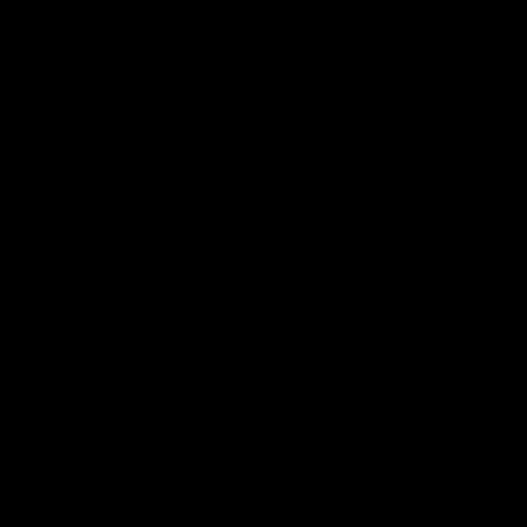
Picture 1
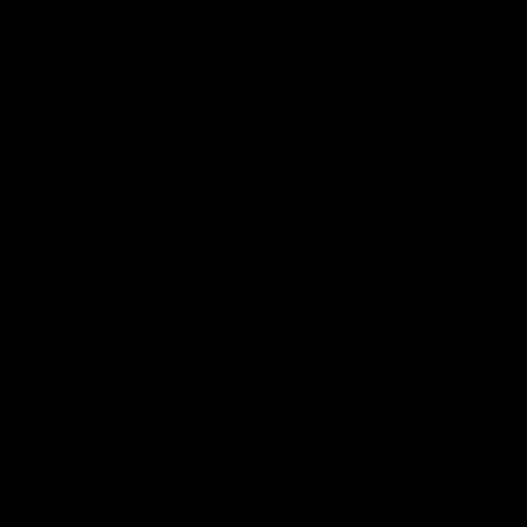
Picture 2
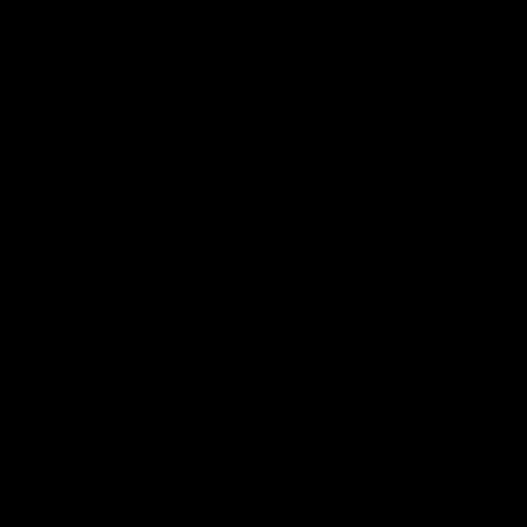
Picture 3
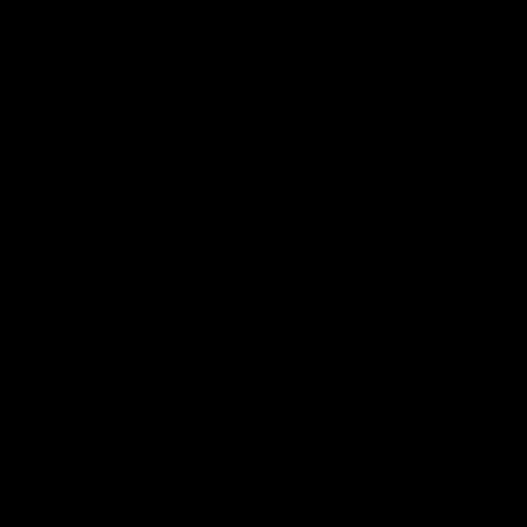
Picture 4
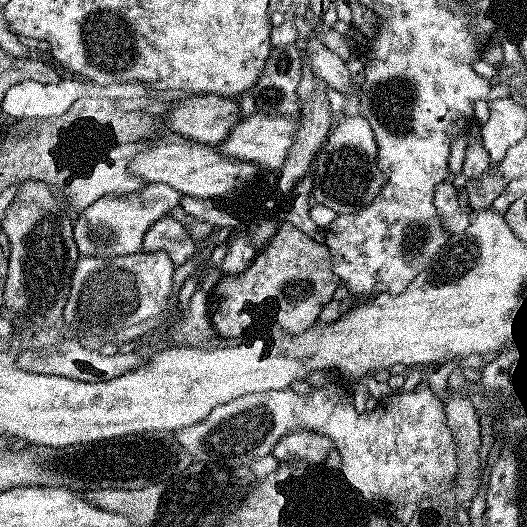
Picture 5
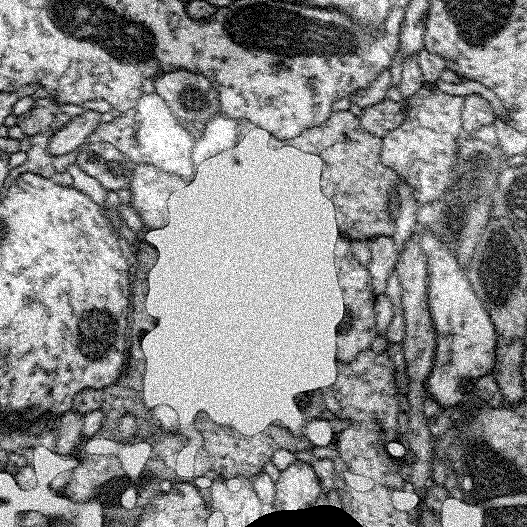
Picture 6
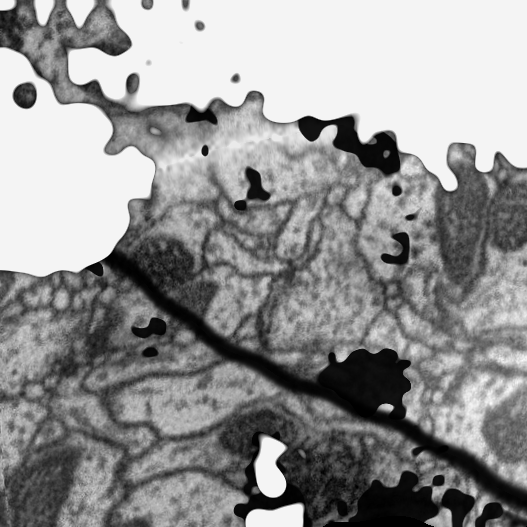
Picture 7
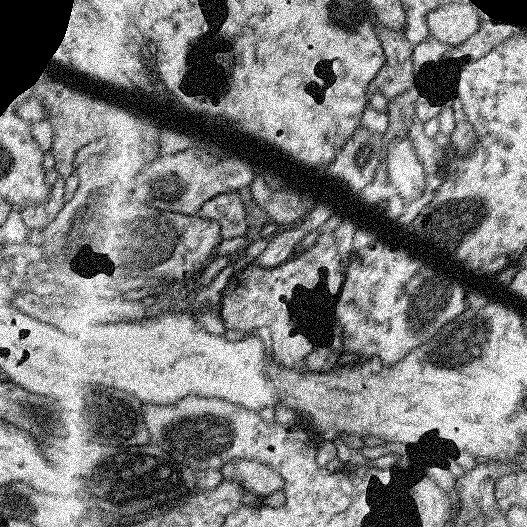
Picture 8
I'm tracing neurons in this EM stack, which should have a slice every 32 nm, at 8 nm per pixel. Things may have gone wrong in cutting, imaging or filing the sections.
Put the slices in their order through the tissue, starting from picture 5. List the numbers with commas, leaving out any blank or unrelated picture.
5, 8, 7, 6

